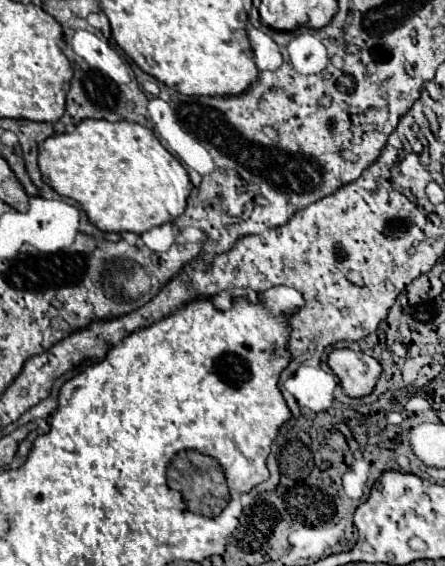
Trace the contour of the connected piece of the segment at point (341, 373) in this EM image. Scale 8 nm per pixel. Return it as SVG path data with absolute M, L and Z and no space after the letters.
M352 349L332 351L328 355L328 367L338 375L348 397L370 395L382 373L382 367L374 357Z

